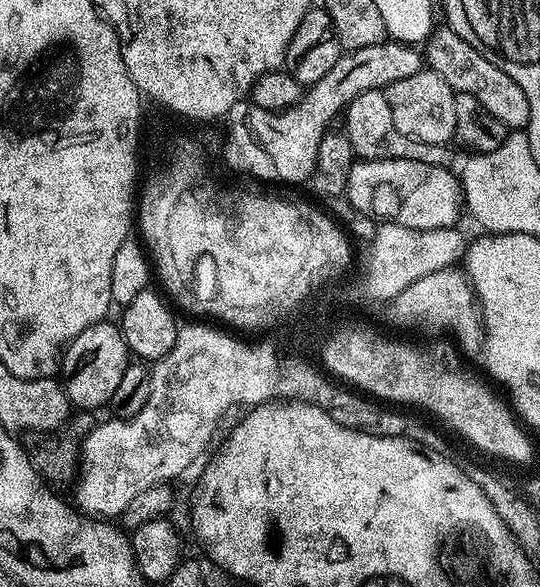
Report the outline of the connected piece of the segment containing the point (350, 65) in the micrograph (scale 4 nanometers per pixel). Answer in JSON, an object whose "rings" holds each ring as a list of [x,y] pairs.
{"rings":[[[389,38],[376,46],[364,46],[355,52],[346,52],[338,59],[336,66],[320,78],[320,82],[305,89],[302,101],[284,112],[254,112],[254,128],[262,136],[262,144],[270,148],[274,164],[282,176],[290,176],[290,186],[298,186],[309,181],[314,172],[316,150],[320,147],[320,138],[326,135],[330,123],[349,106],[361,92],[373,88],[384,90],[400,78],[412,78],[412,74],[423,71],[424,56],[413,44],[400,44]]]}

